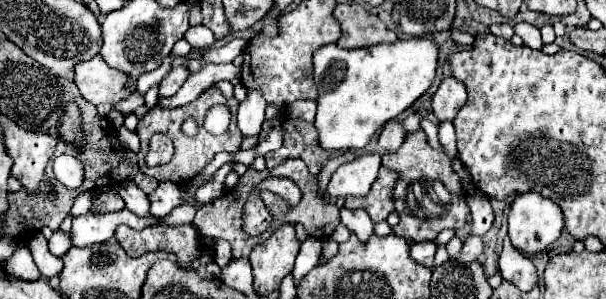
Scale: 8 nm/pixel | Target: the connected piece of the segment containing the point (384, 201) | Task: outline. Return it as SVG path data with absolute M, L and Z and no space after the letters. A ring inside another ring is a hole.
M381 166L379 176L373 182L369 194L363 196L363 198L345 198L345 208L351 208L351 210L363 208L373 218L373 222L387 220L387 216L395 210L393 208L393 198L391 198L395 182L397 182L395 172Z

